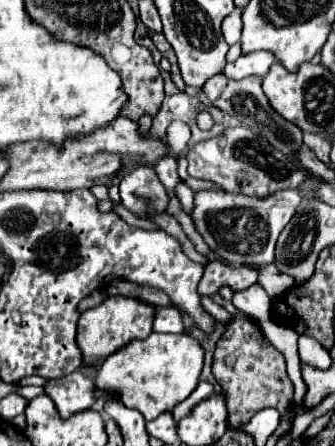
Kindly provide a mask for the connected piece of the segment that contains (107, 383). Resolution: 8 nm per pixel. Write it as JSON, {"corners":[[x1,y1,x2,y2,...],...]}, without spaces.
{"corners":[[156,334,146,340,134,340,108,356,94,376,96,394,114,396,126,408,138,410,144,420,154,420,162,412,172,412,176,404,186,400,198,386,204,350,188,334]]}

